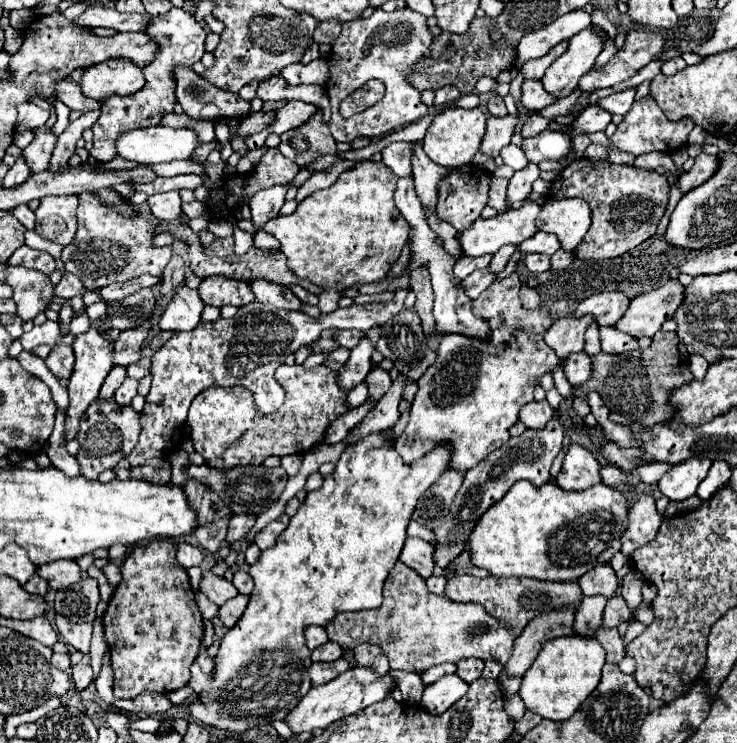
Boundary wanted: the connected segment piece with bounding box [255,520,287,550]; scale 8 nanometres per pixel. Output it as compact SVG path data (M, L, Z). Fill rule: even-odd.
M273 520L273 522L269 522L261 532L257 532L257 536L255 536L255 544L257 544L261 550L271 548L271 546L277 542L279 534L281 534L285 528L287 528L287 526L285 526L285 522L281 522L281 520Z

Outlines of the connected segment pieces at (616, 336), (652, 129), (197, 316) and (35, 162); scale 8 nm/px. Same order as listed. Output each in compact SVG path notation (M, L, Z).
M599 326L599 336L601 336L601 348L607 354L623 354L639 348L633 336L617 330L615 326Z
M645 96L643 100L637 100L633 104L633 108L623 116L623 122L617 126L615 136L611 138L613 146L617 146L623 152L629 152L633 156L645 154L645 152L665 152L671 154L679 148L683 148L687 144L687 136L693 130L693 120L689 118L681 118L677 122L671 122L667 116L663 116L661 108L657 106L657 102L649 96Z
M187 286L179 288L173 300L169 302L167 310L163 312L159 320L161 330L191 330L201 322L201 312L205 304L201 304L201 296L197 290L191 290Z
M37 128L35 130L35 140L23 150L23 158L27 166L31 168L31 174L37 174L49 166L49 158L53 154L57 138L51 134L49 128Z

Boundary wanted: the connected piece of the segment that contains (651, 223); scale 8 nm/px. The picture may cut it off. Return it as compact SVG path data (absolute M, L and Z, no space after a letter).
M579 158L559 172L549 194L559 200L583 198L589 204L593 224L575 250L575 256L581 260L607 260L633 250L655 234L669 200L669 182L667 176L661 176L655 170Z

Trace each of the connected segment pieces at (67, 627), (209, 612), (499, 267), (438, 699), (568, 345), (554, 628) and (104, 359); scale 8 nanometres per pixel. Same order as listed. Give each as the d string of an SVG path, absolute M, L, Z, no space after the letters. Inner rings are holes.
M57 614L55 616L57 630L61 634L61 640L81 652L89 652L89 642L91 642L91 624L73 624L67 616Z
M197 592L195 598L197 598L197 606L199 606L203 618L207 618L207 620L215 620L215 618L219 618L219 606L215 606L213 602L209 602L201 592Z
M513 244L499 248L499 250L493 254L493 258L491 258L491 264L489 264L489 272L493 272L493 274L499 274L499 272L503 272L513 252L515 252L515 246L513 246Z
M447 674L425 686L421 706L433 714L443 714L449 706L467 694L467 688L469 684L465 684L465 680L461 680L457 674Z
M591 316L559 318L545 332L545 342L557 352L557 356L561 360L565 360L573 352L583 352L585 332L591 324L595 324L595 320Z
M561 608L555 612L541 614L533 618L521 636L513 644L511 658L503 666L503 672L507 676L523 676L525 670L533 664L537 658L543 642L559 638L559 636L573 636L573 616L575 610L571 608Z
M93 324L89 326L87 332L75 336L73 350L75 350L75 368L73 368L73 374L69 378L69 410L67 410L67 420L65 420L65 438L67 440L77 436L81 414L97 398L105 376L113 368L113 342L107 340L103 336L103 332L99 332Z

